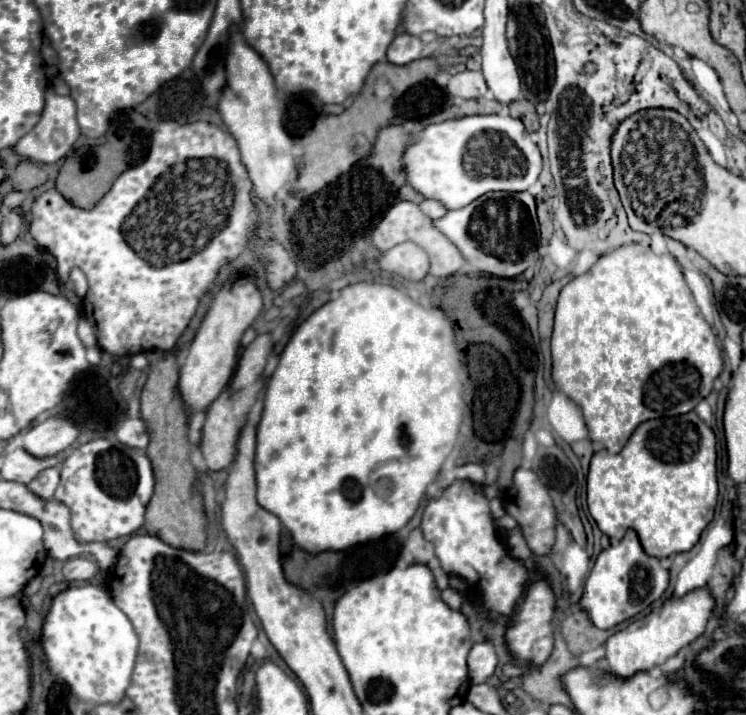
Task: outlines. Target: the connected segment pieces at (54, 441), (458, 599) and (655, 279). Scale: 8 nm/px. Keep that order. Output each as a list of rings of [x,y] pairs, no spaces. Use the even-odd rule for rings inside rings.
[[[58,412],[28,428],[24,432],[22,446],[32,456],[54,456],[72,446],[78,438],[78,432],[80,428],[76,428],[68,416],[60,416]]]
[[[454,588],[442,590],[442,598],[444,598],[444,602],[446,602],[450,608],[454,608],[454,610],[460,610],[460,606],[462,606],[462,602],[464,602],[464,598],[460,596],[460,592],[456,592]]]
[[[626,244],[626,246],[616,248],[610,254],[602,256],[588,272],[572,278],[562,288],[560,298],[558,298],[558,308],[556,308],[554,334],[552,334],[552,378],[554,378],[556,388],[562,390],[570,400],[574,400],[582,408],[586,426],[590,430],[590,440],[602,442],[610,454],[618,454],[624,448],[624,444],[628,442],[630,434],[636,430],[636,426],[642,424],[644,420],[662,418],[662,416],[680,416],[680,414],[694,410],[696,404],[710,394],[714,380],[718,378],[720,372],[722,372],[722,354],[716,344],[716,336],[714,336],[710,324],[706,322],[706,318],[702,316],[698,304],[694,302],[694,298],[684,282],[682,270],[672,254],[654,254],[648,246]]]

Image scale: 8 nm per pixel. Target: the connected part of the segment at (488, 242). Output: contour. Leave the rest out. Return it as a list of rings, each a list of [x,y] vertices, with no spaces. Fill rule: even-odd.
[[[488,192],[460,210],[450,210],[434,226],[446,234],[462,252],[466,262],[478,272],[514,278],[538,260],[540,228],[536,202],[530,192]]]

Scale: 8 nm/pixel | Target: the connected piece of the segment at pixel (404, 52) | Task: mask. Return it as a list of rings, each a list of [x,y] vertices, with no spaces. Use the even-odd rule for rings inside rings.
[[[402,32],[392,40],[392,44],[388,48],[388,62],[410,64],[410,62],[422,58],[422,48],[424,48],[424,42],[420,36]]]

